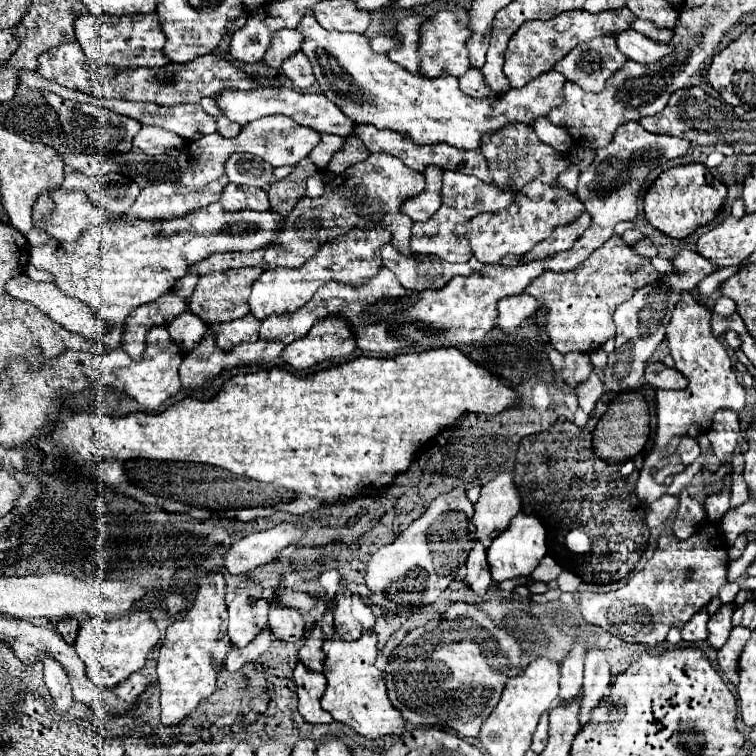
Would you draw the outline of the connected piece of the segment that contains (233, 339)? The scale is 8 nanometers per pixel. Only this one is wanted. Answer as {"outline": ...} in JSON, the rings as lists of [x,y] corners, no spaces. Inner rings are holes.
{"outline":[[[246,313],[236,321],[222,321],[212,329],[216,329],[216,345],[220,345],[220,349],[230,349],[236,343],[258,341],[260,321],[252,313]]]}

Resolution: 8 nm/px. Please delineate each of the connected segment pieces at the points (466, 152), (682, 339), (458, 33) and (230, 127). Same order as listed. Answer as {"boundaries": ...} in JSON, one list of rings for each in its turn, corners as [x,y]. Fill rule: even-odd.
{"boundaries":[[[[354,123],[354,135],[362,139],[362,143],[366,145],[366,149],[370,153],[392,153],[396,155],[406,167],[414,169],[414,171],[424,171],[428,165],[438,165],[442,169],[450,169],[450,171],[462,171],[468,175],[476,175],[482,181],[492,181],[492,175],[488,171],[488,163],[486,157],[482,155],[482,149],[458,149],[452,147],[448,143],[436,143],[436,145],[418,145],[414,143],[410,137],[406,137],[404,133],[392,131],[392,129],[374,129],[374,125],[368,123]]],[[[684,293],[684,299],[676,303],[672,325],[666,327],[668,349],[674,357],[676,369],[688,379],[688,387],[682,390],[656,390],[656,435],[652,451],[662,453],[668,449],[674,437],[700,437],[712,425],[714,413],[730,409],[742,413],[744,409],[744,387],[740,385],[726,347],[710,331],[712,311],[694,301],[692,295]]],[[[438,11],[434,17],[420,25],[420,75],[436,79],[440,75],[454,75],[460,77],[470,67],[468,51],[464,41],[472,35],[468,29],[468,15],[466,11]]],[[[220,117],[218,121],[218,135],[222,137],[236,137],[236,133],[240,133],[242,125],[236,125],[234,121],[228,121],[226,117]]]]}

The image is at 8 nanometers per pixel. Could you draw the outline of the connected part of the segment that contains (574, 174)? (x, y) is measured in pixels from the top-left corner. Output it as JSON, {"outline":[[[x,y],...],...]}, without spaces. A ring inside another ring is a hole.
{"outline":[[[570,163],[570,167],[568,167],[564,173],[558,175],[556,183],[558,183],[558,187],[574,193],[574,191],[576,191],[576,183],[578,183],[578,175],[580,175],[578,165],[576,165],[576,163]]]}

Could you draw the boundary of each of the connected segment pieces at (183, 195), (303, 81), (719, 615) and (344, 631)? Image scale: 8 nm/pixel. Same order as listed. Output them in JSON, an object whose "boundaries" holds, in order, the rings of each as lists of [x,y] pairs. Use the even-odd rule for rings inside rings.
{"boundaries":[[[[172,181],[166,183],[152,183],[144,187],[138,195],[138,201],[126,217],[134,221],[136,217],[144,219],[168,219],[180,217],[182,213],[190,213],[192,209],[206,207],[220,199],[222,185],[218,181],[208,183],[202,189],[190,189],[186,185],[174,185]]],[[[296,51],[294,55],[286,57],[282,63],[282,71],[292,79],[294,87],[308,89],[314,85],[314,73],[308,57],[302,51]]],[[[722,603],[720,609],[708,621],[708,641],[712,647],[720,649],[730,637],[732,631],[732,615],[736,611],[734,603]]],[[[342,579],[340,589],[332,599],[334,601],[334,609],[332,609],[334,611],[334,631],[340,637],[356,639],[356,637],[360,637],[364,627],[360,625],[360,621],[354,619],[354,615],[352,615],[352,597],[344,595],[344,589],[346,589],[346,581]]]]}

